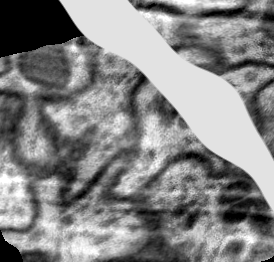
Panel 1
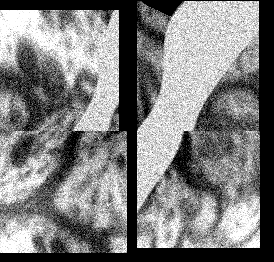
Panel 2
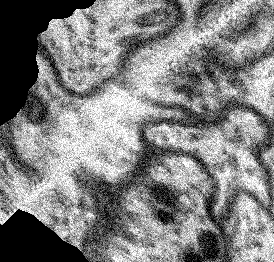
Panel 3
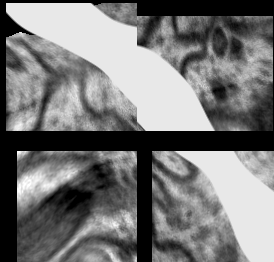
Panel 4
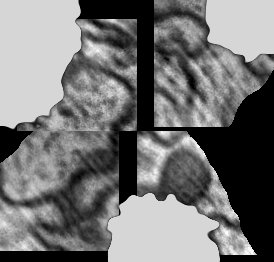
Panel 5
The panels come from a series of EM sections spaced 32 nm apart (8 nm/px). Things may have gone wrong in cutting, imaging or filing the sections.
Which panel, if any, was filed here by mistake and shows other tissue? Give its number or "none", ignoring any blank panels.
none

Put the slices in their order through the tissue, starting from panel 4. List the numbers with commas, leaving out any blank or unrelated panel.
4, 3, 2, 1, 5

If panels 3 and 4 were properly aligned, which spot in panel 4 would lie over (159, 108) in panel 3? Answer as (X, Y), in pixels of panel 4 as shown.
(164, 184)

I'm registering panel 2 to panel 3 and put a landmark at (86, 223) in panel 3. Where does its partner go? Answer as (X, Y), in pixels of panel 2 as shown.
(0, 201)

